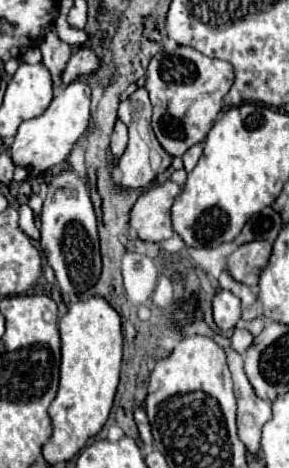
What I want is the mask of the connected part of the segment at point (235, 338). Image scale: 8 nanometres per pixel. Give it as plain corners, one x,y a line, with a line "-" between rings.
235,329
235,333
229,337
229,343
237,353
245,353
245,349
253,343
253,335
247,329

